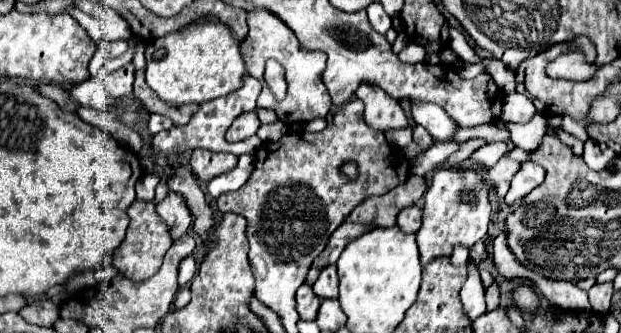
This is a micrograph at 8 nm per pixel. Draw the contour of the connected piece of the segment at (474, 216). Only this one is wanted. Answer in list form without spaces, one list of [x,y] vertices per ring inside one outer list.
[[[441,168],[441,170],[435,172],[433,182],[423,196],[425,198],[423,222],[421,222],[421,230],[417,232],[417,246],[419,246],[419,252],[421,252],[421,264],[423,266],[431,264],[431,260],[435,260],[439,256],[451,256],[455,246],[471,248],[477,240],[481,240],[487,234],[489,216],[491,216],[491,204],[489,204],[487,196],[489,196],[489,184],[475,170],[461,172],[457,168]]]

